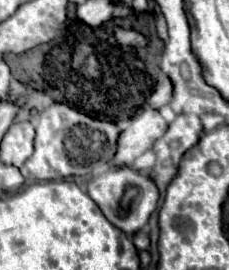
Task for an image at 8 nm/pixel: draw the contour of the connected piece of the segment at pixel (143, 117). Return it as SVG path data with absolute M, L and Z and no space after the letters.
M149 105L129 118L118 120L117 125L121 127L121 135L113 161L119 165L133 165L133 161L153 147L155 139L163 137L163 131L169 127L161 117L161 111Z

